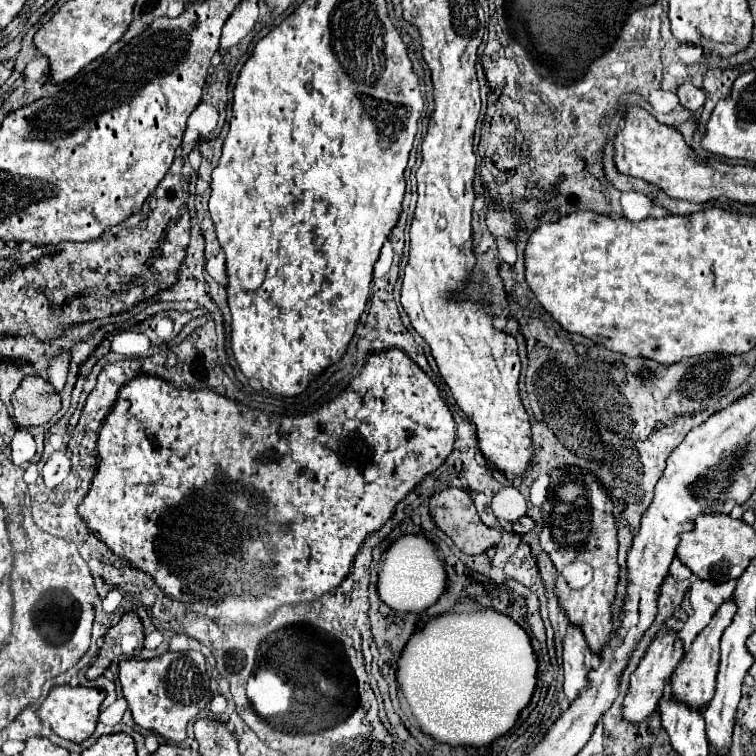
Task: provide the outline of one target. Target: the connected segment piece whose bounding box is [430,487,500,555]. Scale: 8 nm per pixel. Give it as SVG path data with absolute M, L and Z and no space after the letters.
M450 487L450 489L444 489L440 493L434 493L430 497L430 517L436 523L436 527L440 531L444 531L454 541L454 545L462 553L466 553L466 555L480 555L488 547L494 547L500 541L500 531L490 529L490 527L486 527L480 521L478 513L476 513L476 507L474 507L474 503L470 499L470 495L466 491L462 491L462 489Z

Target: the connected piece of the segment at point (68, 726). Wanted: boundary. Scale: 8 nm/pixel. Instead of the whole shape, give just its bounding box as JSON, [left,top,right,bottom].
[36,685,106,743]

